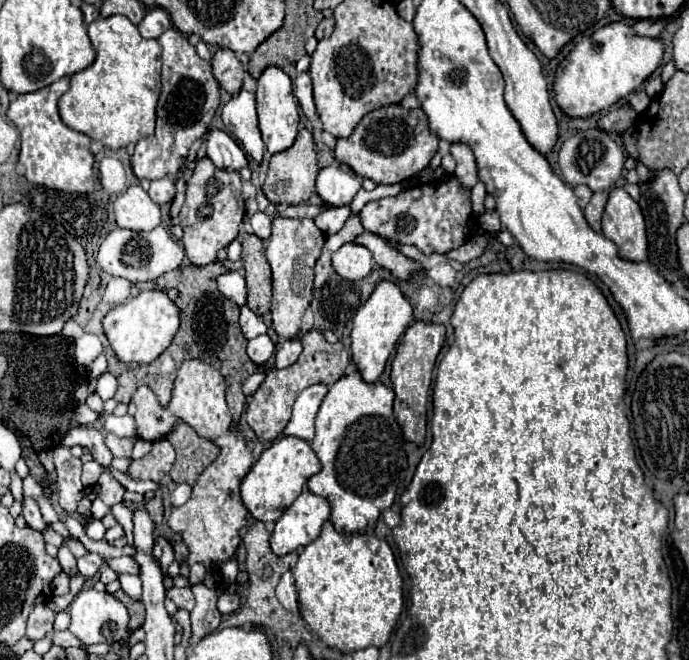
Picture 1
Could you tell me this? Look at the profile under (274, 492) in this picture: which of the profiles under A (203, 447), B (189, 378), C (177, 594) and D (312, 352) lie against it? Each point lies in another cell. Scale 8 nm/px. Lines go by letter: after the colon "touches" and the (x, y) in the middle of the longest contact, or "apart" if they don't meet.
A: apart
B: touches (240, 491)
C: apart
D: touches (275, 440)

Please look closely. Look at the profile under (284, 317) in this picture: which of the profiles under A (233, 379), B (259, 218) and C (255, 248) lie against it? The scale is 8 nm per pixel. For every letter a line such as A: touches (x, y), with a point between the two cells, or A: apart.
A: apart
B: touches (270, 230)
C: touches (270, 274)

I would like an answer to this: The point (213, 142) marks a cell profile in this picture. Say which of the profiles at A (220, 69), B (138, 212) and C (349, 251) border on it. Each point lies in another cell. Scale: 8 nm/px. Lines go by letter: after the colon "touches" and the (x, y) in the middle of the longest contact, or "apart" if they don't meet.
A: apart
B: apart
C: apart

